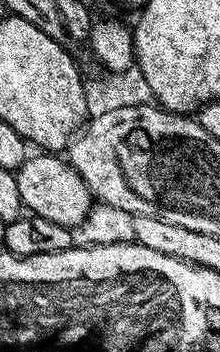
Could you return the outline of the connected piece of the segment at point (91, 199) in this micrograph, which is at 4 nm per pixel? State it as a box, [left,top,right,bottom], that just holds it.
[17,156,103,232]

